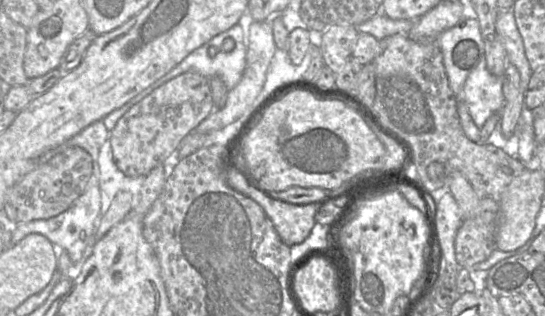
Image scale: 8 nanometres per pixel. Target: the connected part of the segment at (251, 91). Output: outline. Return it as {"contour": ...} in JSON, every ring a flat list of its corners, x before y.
{"contour":[[269,21,253,22,250,26,246,67,240,82,228,91,226,104,223,108,213,111,206,119,204,119,193,132,208,134,213,131,222,129,238,118,240,118,245,110,251,106,262,91,266,80,266,73,270,66,277,47,274,41,272,26]]}

